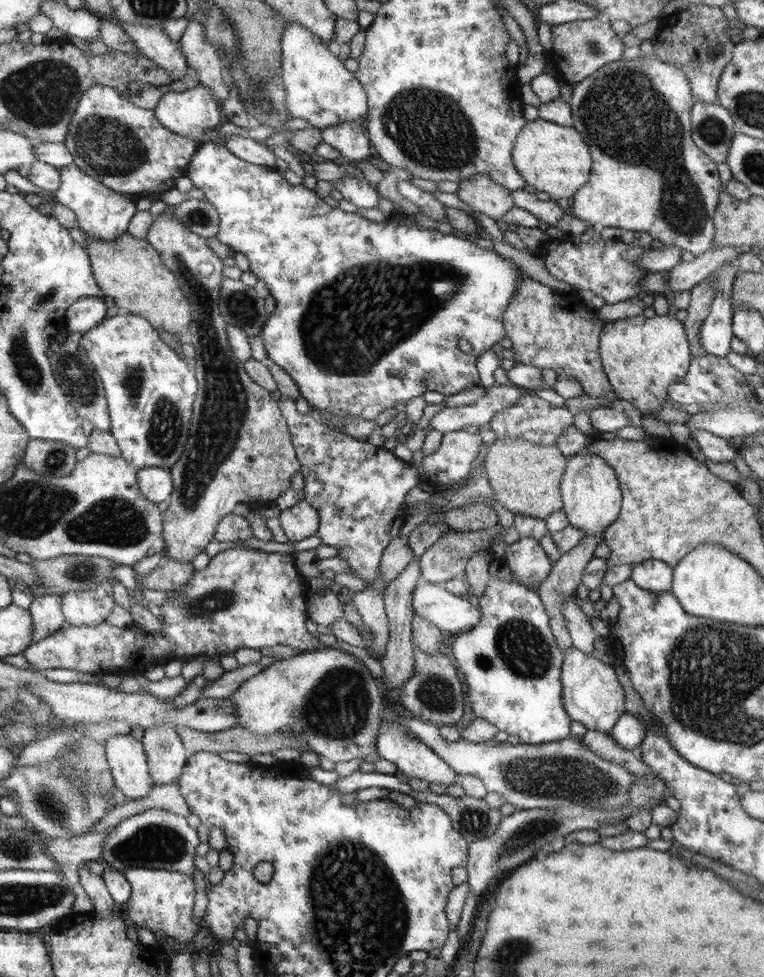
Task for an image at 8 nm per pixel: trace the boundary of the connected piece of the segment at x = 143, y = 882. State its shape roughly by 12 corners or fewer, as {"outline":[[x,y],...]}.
{"outline":[[136,867],[128,920],[184,948],[199,932],[194,882],[178,871]]}

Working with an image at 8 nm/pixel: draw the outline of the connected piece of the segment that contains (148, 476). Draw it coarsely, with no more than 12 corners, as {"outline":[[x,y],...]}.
{"outline":[[164,468],[137,470],[140,490],[151,501],[168,502],[174,491]]}

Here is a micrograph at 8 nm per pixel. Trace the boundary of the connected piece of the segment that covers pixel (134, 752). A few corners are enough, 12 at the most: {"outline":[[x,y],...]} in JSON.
{"outline":[[132,735],[104,741],[115,786],[142,799],[156,786],[144,745]]}

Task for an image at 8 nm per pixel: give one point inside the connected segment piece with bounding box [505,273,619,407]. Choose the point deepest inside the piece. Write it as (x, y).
(547, 331)

